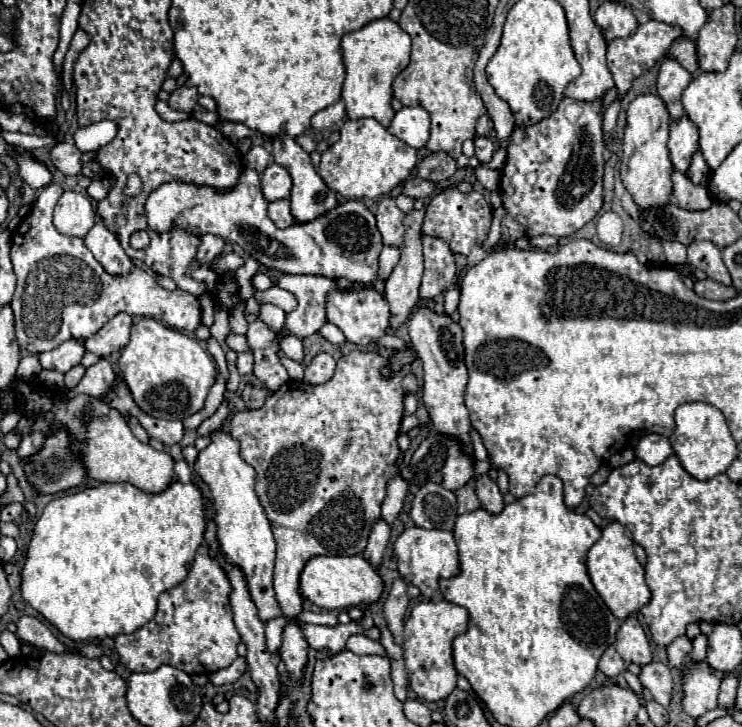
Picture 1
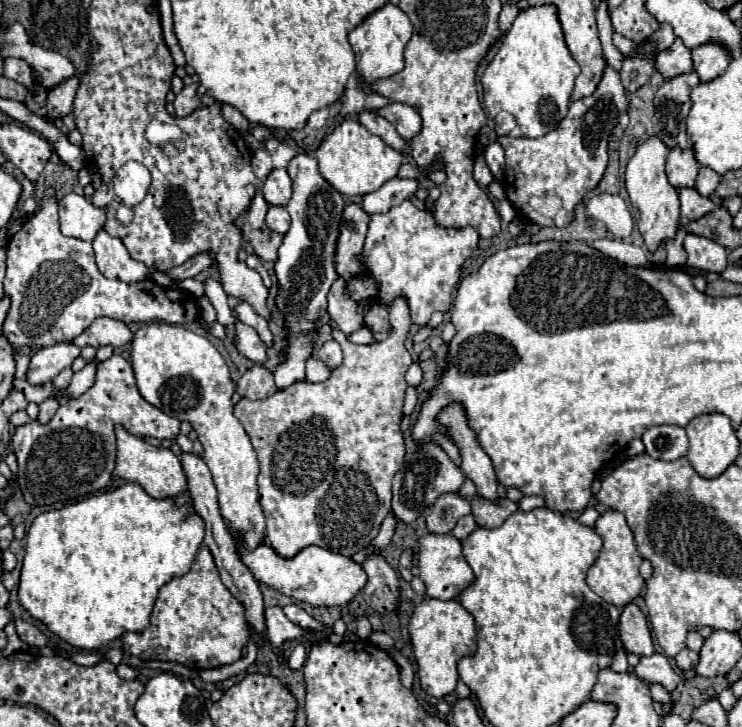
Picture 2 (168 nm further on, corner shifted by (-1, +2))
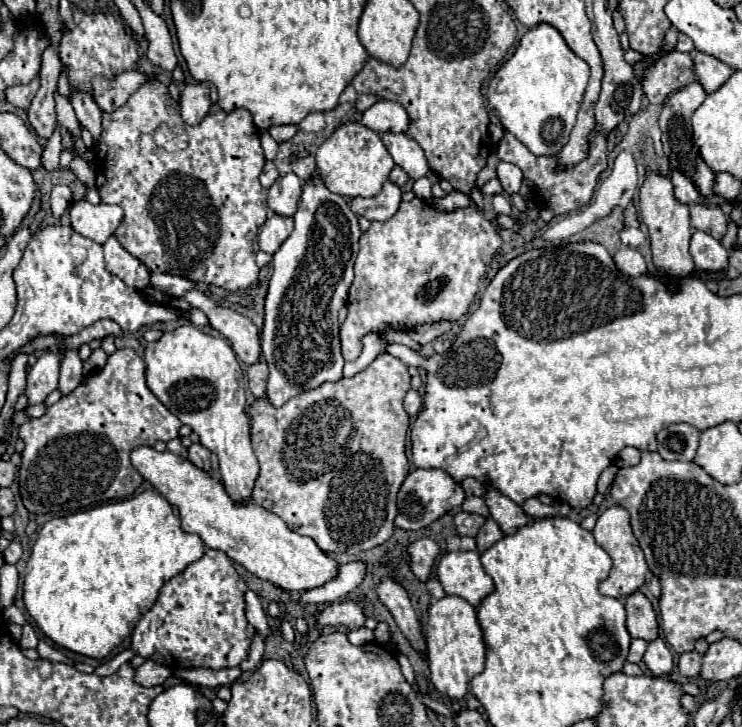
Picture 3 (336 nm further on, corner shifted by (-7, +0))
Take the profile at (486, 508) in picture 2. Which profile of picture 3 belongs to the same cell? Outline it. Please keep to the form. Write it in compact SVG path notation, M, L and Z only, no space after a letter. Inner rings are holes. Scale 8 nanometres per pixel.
M488 518L486 520L486 524L480 528L480 532L478 532L478 536L476 536L476 550L478 552L484 552L484 550L488 550L496 540L500 540L504 534L502 534L502 530L500 530L500 526L492 520L492 518Z

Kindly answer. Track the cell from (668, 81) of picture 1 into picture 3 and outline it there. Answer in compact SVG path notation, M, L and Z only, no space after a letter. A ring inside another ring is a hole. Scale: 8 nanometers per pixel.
M694 82L688 84L684 88L680 88L678 92L674 92L672 96L668 96L668 100L664 102L664 110L660 114L660 130L662 130L662 144L664 144L664 154L670 160L670 166L674 170L684 172L698 188L698 192L702 196L710 196L714 192L714 184L716 184L716 174L704 164L704 160L698 154L698 148L692 140L692 126L690 126L690 118L694 114L694 110L704 102L706 92L704 88Z

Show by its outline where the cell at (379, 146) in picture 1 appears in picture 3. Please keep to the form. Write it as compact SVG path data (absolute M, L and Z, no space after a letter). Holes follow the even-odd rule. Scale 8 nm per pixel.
M348 122L336 128L334 134L320 146L316 154L316 166L326 188L334 194L348 198L368 198L380 194L382 184L388 180L388 174L396 164L374 130L358 122Z

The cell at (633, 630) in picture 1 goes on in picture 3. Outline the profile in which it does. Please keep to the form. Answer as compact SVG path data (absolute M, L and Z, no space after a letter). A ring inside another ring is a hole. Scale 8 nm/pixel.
M632 592L624 600L626 606L626 628L632 638L644 638L644 640L654 640L658 636L658 620L656 612L650 604L650 600L642 592Z

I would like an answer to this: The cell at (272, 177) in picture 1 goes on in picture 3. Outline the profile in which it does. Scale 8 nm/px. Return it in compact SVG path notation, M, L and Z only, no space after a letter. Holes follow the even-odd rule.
M296 174L278 178L268 190L268 206L280 216L294 216L302 194L302 182Z

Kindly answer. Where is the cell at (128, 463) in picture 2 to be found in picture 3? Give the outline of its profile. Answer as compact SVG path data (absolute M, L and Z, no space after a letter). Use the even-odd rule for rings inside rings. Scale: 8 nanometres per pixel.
M152 446L134 448L130 458L144 480L148 480L172 506L180 508L182 530L198 534L208 548L222 550L254 576L286 592L304 592L322 586L338 574L338 564L328 558L312 538L292 532L280 516L260 508L252 500L232 500L216 476L196 468L190 460L168 450L156 452Z

